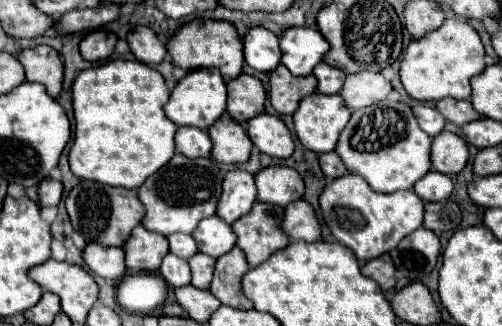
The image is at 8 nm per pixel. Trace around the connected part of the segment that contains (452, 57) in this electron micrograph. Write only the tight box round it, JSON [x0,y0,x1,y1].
[399,18,485,100]

